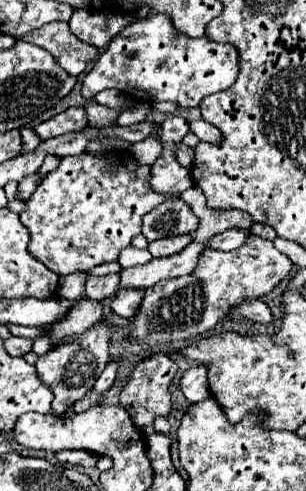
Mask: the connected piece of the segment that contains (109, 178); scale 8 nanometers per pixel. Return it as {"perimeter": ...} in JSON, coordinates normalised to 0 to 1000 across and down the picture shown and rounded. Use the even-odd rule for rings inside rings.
{"perimeter":[[[369,308],[330,320],[258,312],[239,320],[206,320],[193,340],[147,356],[127,385],[82,413],[69,434],[69,454],[101,470],[95,511],[193,564],[225,556],[271,556],[310,540],[382,532],[395,507],[408,507],[428,487],[461,475],[461,446],[474,434],[500,430],[520,413],[546,409],[526,393],[487,381],[487,340],[454,336],[422,308]]]}

